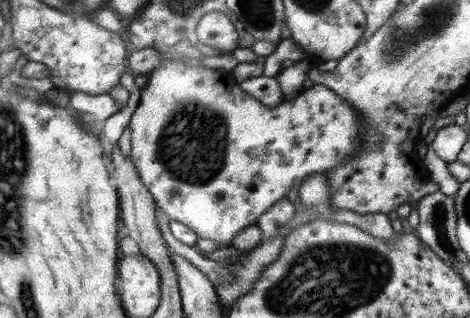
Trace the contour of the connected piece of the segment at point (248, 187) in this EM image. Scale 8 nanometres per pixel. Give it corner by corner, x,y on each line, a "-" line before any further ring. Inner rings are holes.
167,61
163,66
159,66
159,68
155,68
150,73
146,74
147,82
145,87
140,90
140,101
139,104
136,106
136,109
133,111
132,117
130,118
130,123
128,124
130,131
131,131
131,158
130,160
133,162
133,165
136,166
137,173
139,174
139,178
144,186
147,188
148,192
151,194
155,204
159,207
165,214
166,217
170,221
175,221
179,224
185,224
185,227
191,228
195,234
197,234
198,238
201,239
209,239
215,240
215,242
229,242
229,247
231,247
230,242
233,241
233,238
239,234
239,232
243,231
243,228
247,228
249,226
253,226
257,224
257,219
268,210
268,208
273,207
273,204
276,204
281,198
285,198
287,194
291,191
294,187
300,187
303,183
303,180
307,176
310,176
314,173
321,173
326,174
329,170
333,170
335,168
339,168
339,165
345,165
345,162
349,162
349,160
353,160
355,155
360,153
362,149
362,144
364,140
362,140
362,132
364,131
364,126
362,126
362,116
356,111
356,108
353,108
346,100
343,100
340,96
337,96
337,93
333,92
330,88
327,88
324,84
314,84
309,89
304,89
297,98
293,100
284,100
281,104
274,106
273,108
269,108
264,104
261,104
260,100
255,100
252,96
249,96
249,93
241,90
241,87
238,85
238,82
233,79
232,72
227,70
217,70
207,67
196,67
196,66
189,66
179,61
-
257,148
261,148
263,152
265,152
262,156
253,157
249,152
251,150
257,150

